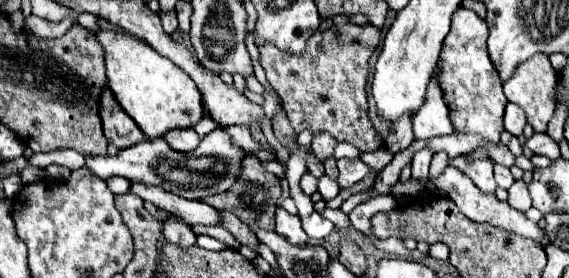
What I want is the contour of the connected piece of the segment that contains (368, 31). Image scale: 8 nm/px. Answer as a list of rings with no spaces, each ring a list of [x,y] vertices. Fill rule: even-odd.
[[[344,25],[316,31],[306,41],[302,55],[286,53],[272,43],[258,45],[260,63],[266,71],[270,85],[284,101],[284,111],[290,125],[300,133],[302,129],[328,131],[338,141],[348,141],[360,151],[374,151],[380,147],[380,137],[368,119],[366,101],[366,79],[368,59],[378,47],[380,31],[374,25]]]

